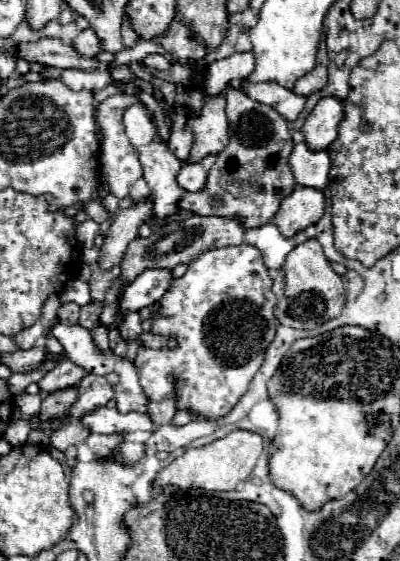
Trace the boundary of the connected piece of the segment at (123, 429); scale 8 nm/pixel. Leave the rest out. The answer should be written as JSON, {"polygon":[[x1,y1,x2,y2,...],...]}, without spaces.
{"polygon":[[98,407,92,413,82,415,80,423,92,433,102,433,102,435,128,433,128,431,138,431,138,429,142,431,154,429,148,415,140,415,140,413,122,415,118,409,110,409,110,407]]}

